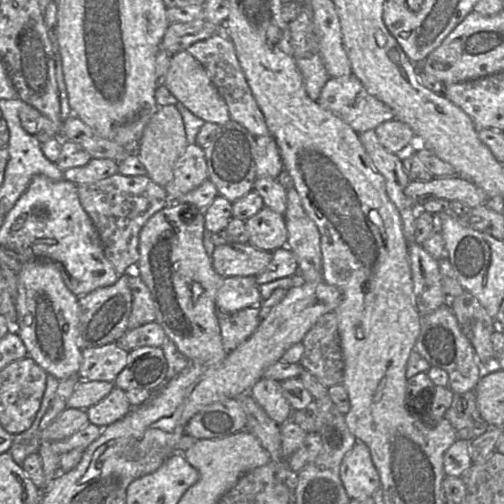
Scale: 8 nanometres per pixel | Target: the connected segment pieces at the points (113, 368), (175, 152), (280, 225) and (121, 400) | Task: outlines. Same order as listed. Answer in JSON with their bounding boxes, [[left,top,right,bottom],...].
[[77,343,128,382],[136,105,188,186],[245,207,288,252],[86,387,133,428]]

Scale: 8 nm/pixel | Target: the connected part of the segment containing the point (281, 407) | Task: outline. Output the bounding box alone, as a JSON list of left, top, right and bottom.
[247,378,293,424]

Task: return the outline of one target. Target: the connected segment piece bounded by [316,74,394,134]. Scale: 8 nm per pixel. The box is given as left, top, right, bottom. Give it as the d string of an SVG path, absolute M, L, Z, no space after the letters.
M353 74L330 78L316 101L358 134L394 118L392 109L370 95Z

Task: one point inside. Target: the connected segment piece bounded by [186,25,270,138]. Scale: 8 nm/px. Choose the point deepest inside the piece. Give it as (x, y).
(217, 54)

